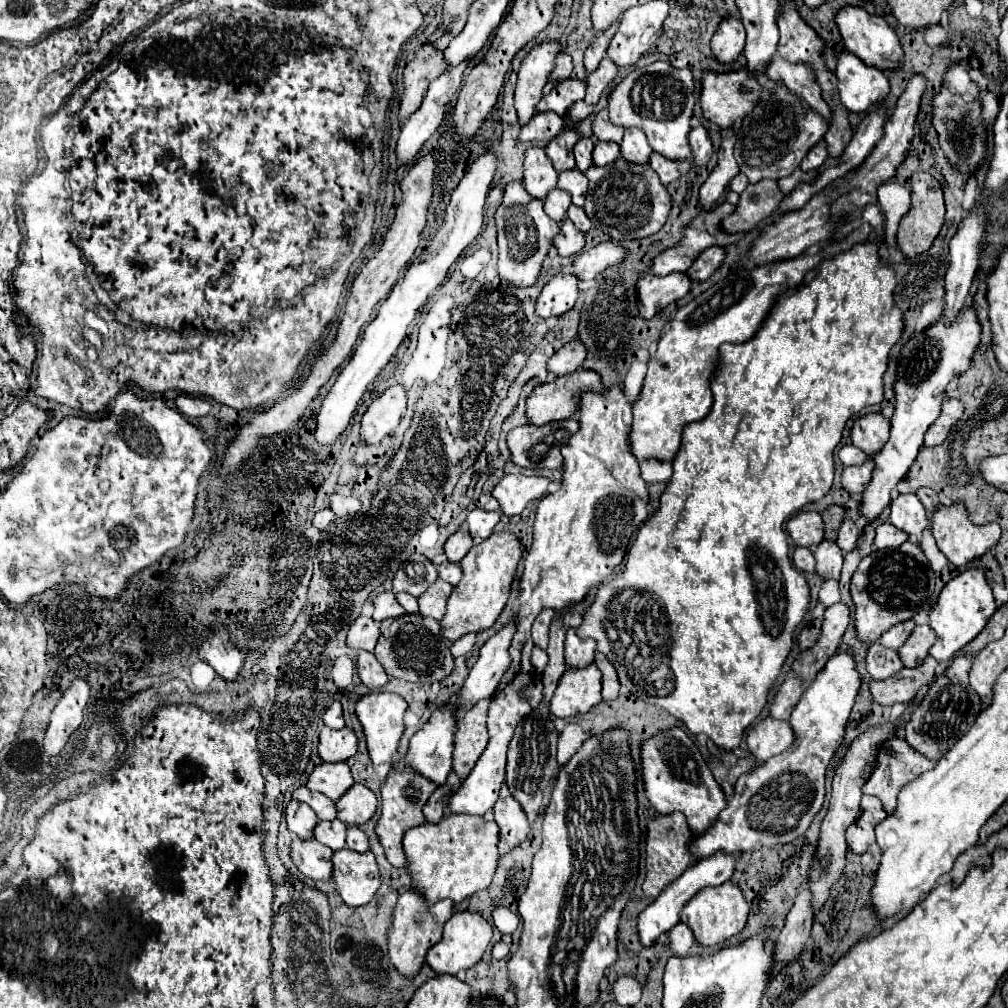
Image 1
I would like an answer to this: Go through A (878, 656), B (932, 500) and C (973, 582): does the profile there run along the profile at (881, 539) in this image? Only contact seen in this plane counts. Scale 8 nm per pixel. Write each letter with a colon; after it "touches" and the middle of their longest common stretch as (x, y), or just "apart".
A: apart
B: apart
C: apart

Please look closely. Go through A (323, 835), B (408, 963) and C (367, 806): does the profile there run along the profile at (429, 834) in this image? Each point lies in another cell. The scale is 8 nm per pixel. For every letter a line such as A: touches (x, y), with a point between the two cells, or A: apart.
A: apart
B: touches (431, 903)
C: apart

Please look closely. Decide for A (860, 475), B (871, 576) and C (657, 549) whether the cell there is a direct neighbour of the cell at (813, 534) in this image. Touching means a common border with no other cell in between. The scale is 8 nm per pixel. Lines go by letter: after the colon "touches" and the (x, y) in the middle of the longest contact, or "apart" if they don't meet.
A: apart
B: apart
C: touches (792, 515)

